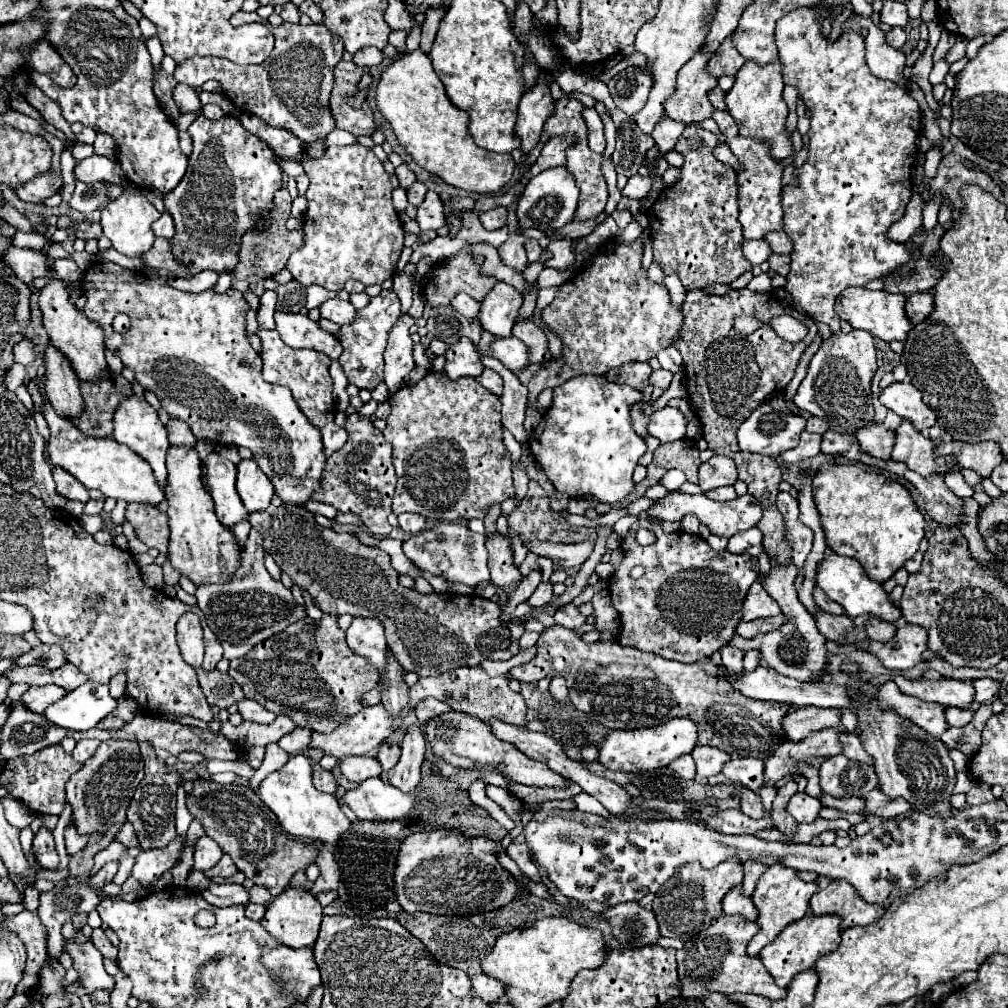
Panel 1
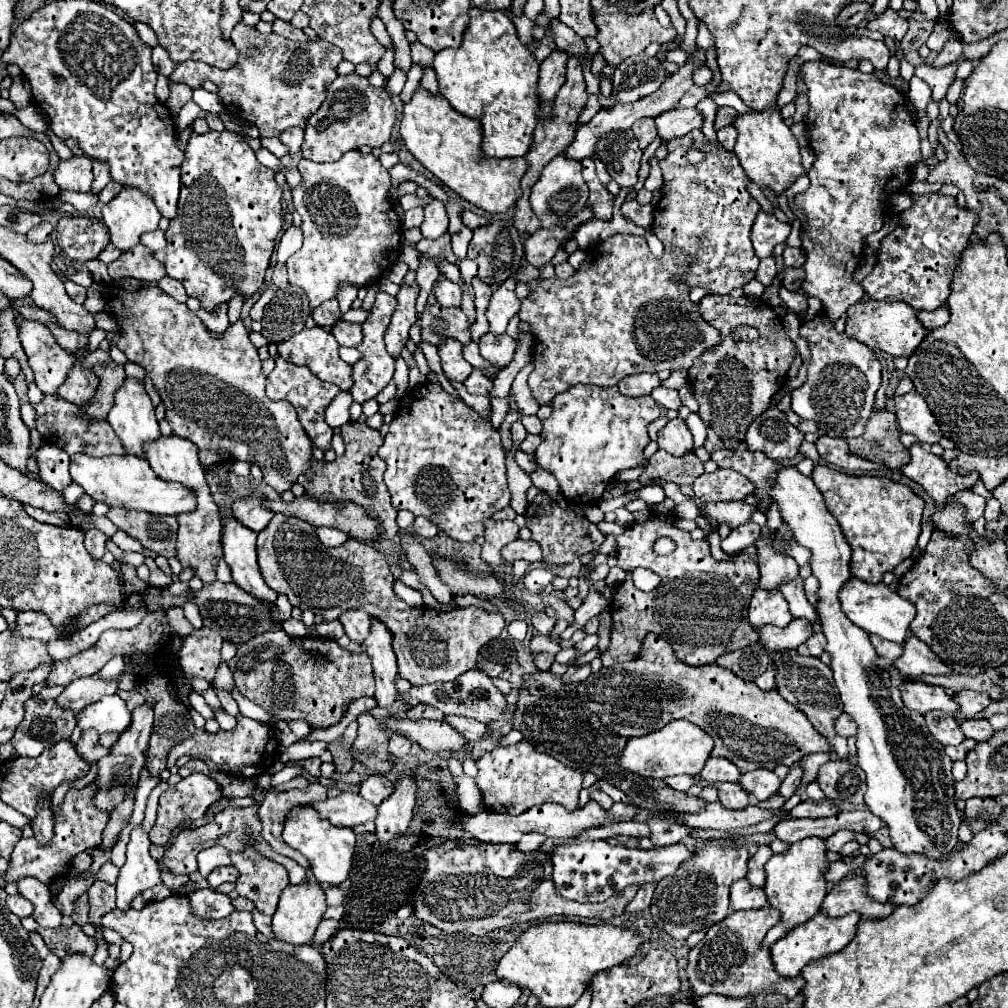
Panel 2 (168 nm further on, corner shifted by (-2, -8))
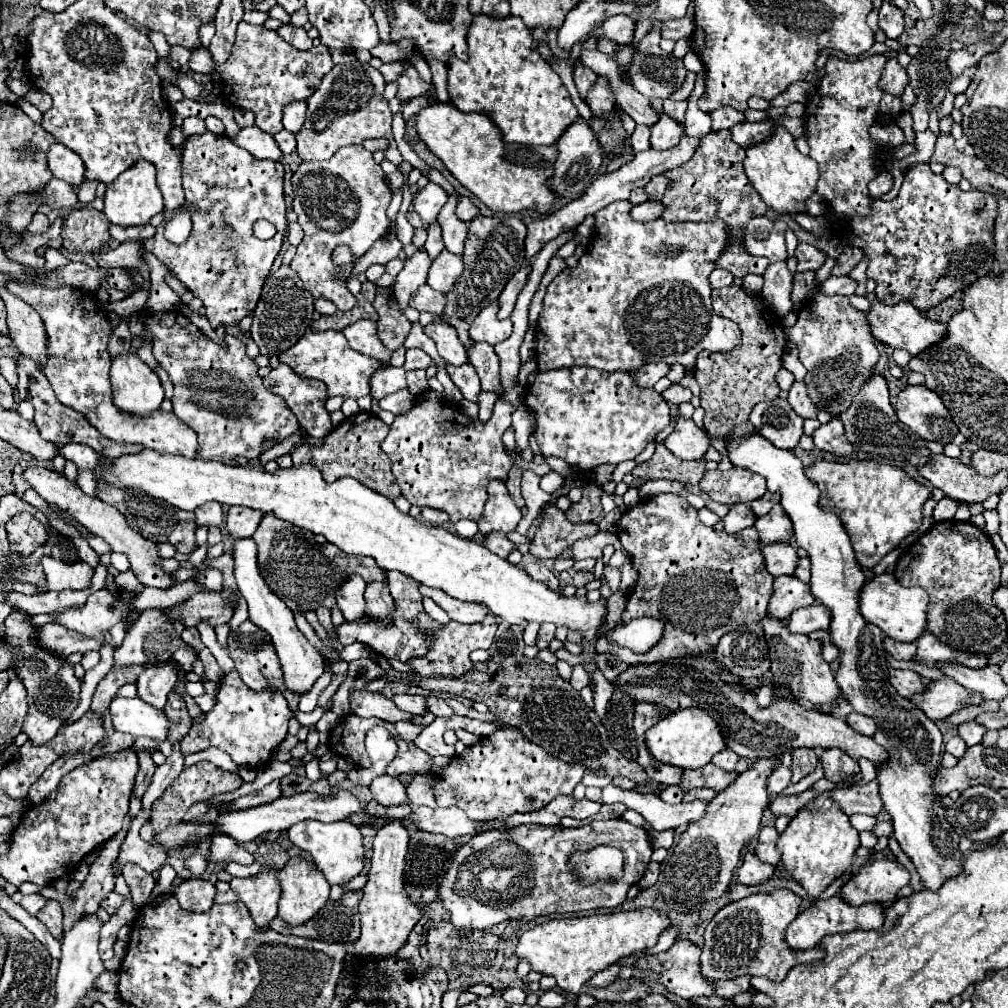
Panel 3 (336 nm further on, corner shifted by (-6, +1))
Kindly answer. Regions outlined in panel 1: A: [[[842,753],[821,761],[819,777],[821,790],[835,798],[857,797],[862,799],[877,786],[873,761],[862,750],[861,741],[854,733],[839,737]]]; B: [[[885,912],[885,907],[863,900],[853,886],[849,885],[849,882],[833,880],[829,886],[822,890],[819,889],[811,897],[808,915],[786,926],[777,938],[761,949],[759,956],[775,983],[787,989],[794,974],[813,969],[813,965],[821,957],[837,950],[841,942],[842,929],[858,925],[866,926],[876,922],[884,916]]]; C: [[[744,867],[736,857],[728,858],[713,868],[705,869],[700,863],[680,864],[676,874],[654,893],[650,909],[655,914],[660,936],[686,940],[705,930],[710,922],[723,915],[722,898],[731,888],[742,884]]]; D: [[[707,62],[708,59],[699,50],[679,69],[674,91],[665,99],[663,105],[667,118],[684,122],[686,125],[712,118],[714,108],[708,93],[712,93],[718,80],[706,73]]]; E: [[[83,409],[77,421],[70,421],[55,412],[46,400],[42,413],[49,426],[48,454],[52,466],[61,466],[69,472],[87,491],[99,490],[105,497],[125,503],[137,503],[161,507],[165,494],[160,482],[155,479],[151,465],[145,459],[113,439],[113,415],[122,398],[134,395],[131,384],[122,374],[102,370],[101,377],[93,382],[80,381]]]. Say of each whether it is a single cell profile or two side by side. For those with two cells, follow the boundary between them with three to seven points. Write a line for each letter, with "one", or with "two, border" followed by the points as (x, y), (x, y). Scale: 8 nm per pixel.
A: two, border (841, 754), (850, 759), (871, 765)
B: two, border (809, 912), (815, 915), (836, 913), (841, 918), (842, 928)
C: one
D: one
E: two, border (75, 422), (76, 427), (82, 433), (97, 437), (111, 437)

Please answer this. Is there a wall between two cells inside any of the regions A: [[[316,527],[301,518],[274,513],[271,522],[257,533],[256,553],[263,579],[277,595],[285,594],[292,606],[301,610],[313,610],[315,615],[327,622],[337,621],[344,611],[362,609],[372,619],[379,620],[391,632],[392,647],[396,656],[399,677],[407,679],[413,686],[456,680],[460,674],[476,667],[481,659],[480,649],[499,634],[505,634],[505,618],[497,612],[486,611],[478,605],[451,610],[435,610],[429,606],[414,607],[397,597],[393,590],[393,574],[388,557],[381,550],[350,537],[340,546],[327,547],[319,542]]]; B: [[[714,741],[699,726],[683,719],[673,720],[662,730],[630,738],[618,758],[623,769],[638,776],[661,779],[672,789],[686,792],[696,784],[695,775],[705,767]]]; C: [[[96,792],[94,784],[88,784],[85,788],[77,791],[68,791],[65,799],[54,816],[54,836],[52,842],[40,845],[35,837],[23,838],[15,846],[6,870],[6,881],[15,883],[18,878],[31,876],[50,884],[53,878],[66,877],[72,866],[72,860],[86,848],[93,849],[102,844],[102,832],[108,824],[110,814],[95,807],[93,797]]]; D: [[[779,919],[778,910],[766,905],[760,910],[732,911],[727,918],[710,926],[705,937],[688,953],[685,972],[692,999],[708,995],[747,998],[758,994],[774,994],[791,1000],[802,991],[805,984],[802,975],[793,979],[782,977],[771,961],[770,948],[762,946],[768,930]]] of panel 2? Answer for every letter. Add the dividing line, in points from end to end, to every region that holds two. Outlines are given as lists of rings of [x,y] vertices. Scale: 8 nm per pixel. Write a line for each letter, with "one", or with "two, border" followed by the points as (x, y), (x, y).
A: one
B: two, border (693, 777), (688, 774), (675, 774), (662, 779)
C: one
D: one

